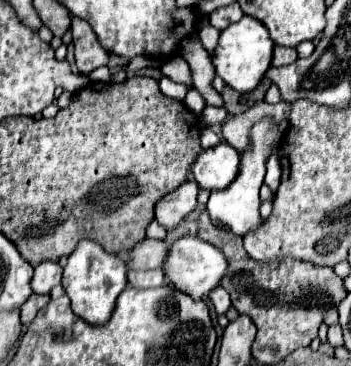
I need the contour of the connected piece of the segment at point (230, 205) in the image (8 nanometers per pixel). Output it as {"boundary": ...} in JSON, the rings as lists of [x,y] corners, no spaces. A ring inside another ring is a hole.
{"boundary":[[[261,120],[251,130],[251,146],[243,152],[243,168],[239,168],[239,176],[233,184],[229,184],[225,190],[213,190],[211,198],[207,202],[207,212],[211,216],[211,222],[231,230],[233,234],[247,234],[255,226],[259,226],[263,220],[259,216],[259,188],[265,178],[265,162],[271,156],[271,150],[281,142],[279,128],[273,126],[269,120]]]}

